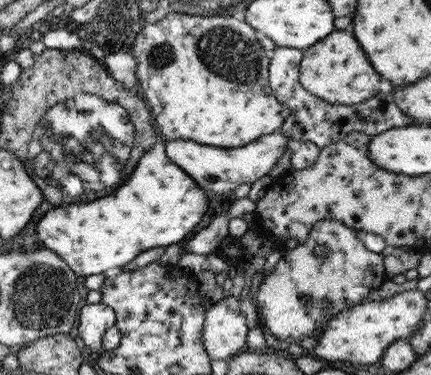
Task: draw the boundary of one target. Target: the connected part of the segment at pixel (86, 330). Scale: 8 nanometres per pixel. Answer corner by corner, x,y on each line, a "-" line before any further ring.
82,304
78,316
78,338
82,339
84,346
99,356
103,354
100,340
104,332
115,324
115,315
110,306
106,304

